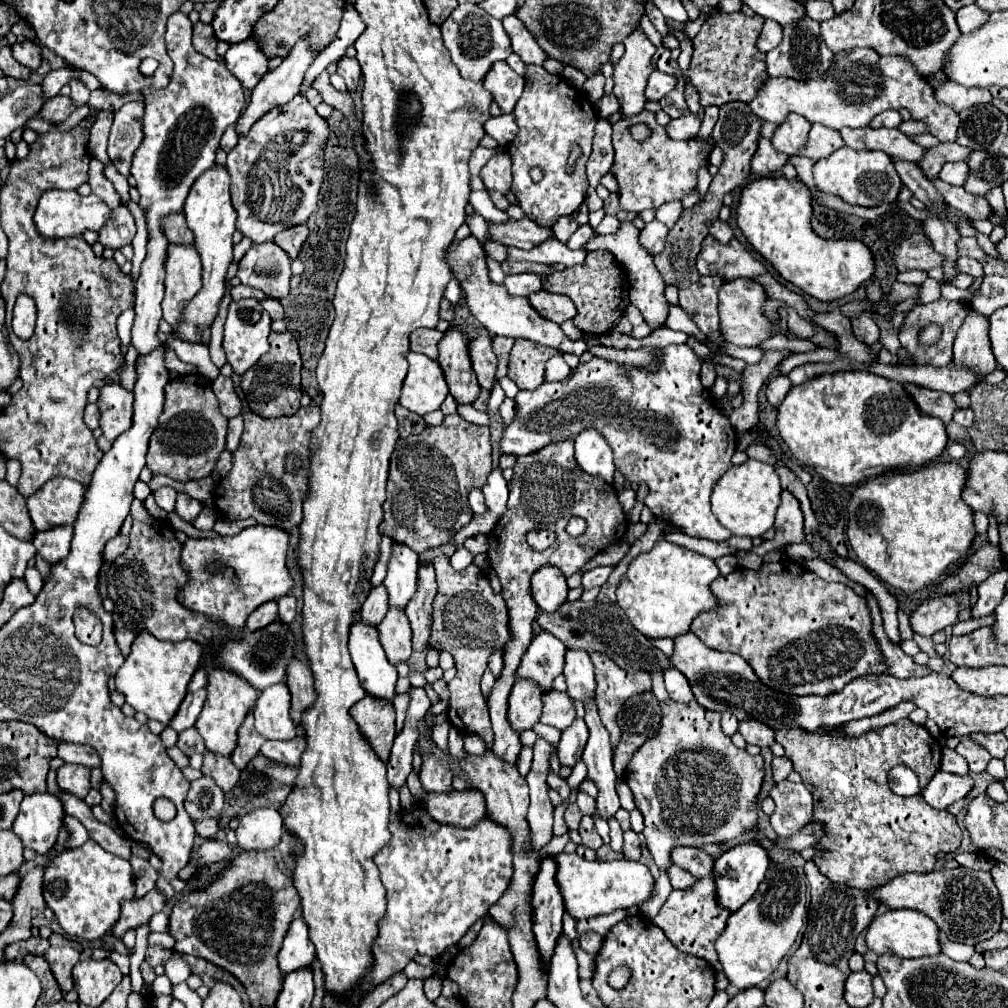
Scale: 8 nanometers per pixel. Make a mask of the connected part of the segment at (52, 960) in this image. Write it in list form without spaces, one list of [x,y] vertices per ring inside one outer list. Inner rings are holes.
[[[51,934],[49,936],[49,948],[43,954],[43,958],[49,962],[51,972],[61,986],[63,992],[69,992],[73,988],[73,978],[71,978],[71,968],[77,964],[81,956],[81,946],[77,950],[77,942],[69,940],[61,934]]]

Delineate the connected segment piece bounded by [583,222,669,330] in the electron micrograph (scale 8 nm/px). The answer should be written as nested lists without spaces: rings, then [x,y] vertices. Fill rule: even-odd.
[[[623,222],[623,226],[619,226],[619,230],[615,234],[591,238],[583,246],[583,250],[587,250],[587,252],[593,252],[593,250],[609,250],[615,256],[615,260],[627,272],[627,280],[631,284],[631,288],[629,288],[631,304],[637,306],[637,308],[641,308],[641,314],[643,314],[645,322],[651,326],[651,330],[657,330],[657,328],[661,328],[665,324],[667,308],[669,308],[669,302],[665,300],[665,282],[663,282],[659,270],[653,264],[653,256],[639,244],[639,230],[633,226],[633,222]]]

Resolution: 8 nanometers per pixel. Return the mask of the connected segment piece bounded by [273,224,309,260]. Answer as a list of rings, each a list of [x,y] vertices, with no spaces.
[[[297,224],[295,228],[287,228],[285,232],[279,232],[273,242],[279,248],[283,248],[287,252],[287,256],[293,260],[293,258],[299,256],[299,250],[301,250],[303,242],[307,240],[307,234],[309,234],[307,226],[305,224]]]

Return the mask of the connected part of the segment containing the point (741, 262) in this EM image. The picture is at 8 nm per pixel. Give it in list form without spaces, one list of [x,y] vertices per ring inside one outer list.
[[[707,236],[703,240],[703,248],[707,246],[715,248],[719,256],[711,264],[707,264],[703,254],[697,256],[697,270],[701,276],[719,274],[725,280],[735,280],[735,278],[755,278],[765,272],[765,266],[759,260],[755,260],[735,238],[729,244],[721,244],[713,236]]]

